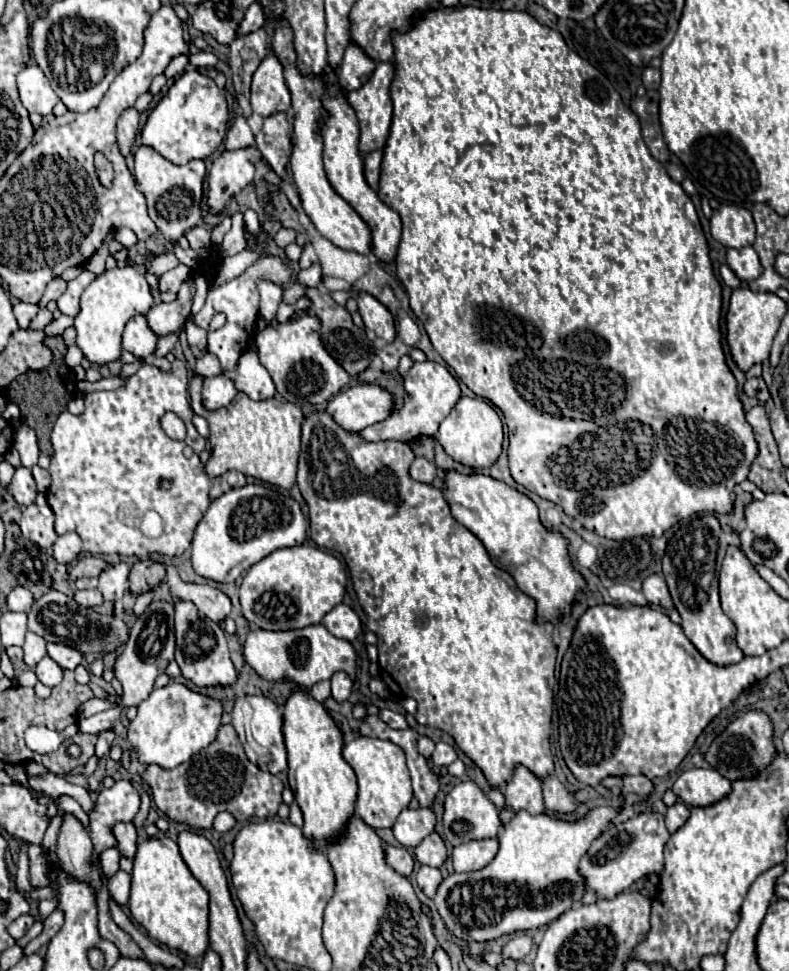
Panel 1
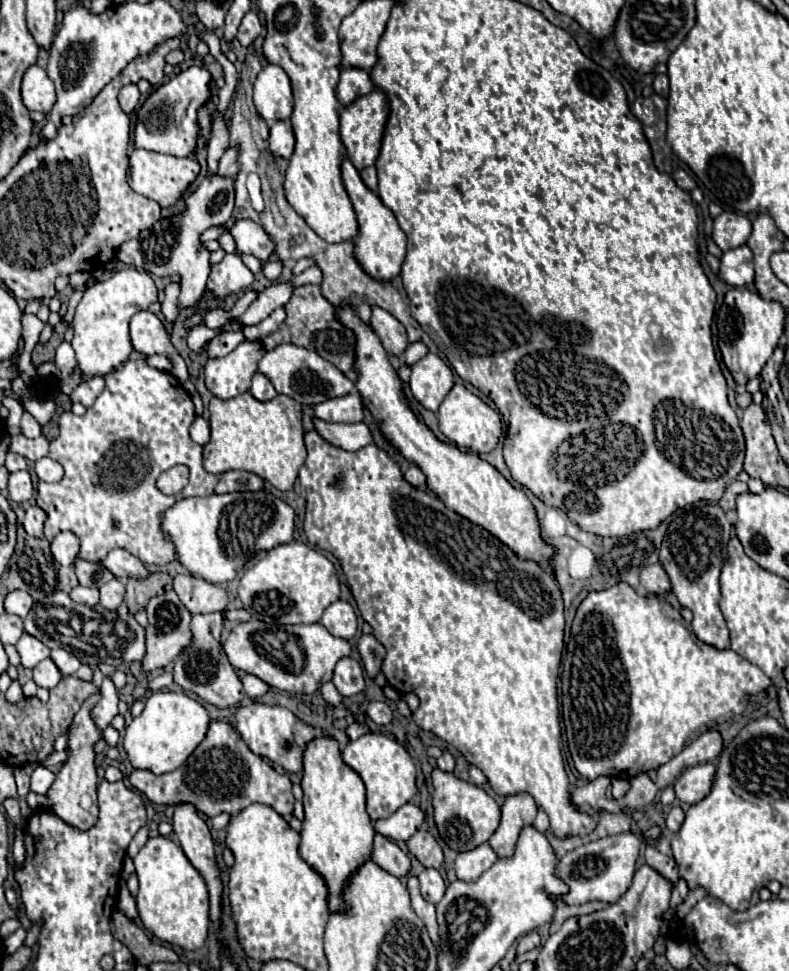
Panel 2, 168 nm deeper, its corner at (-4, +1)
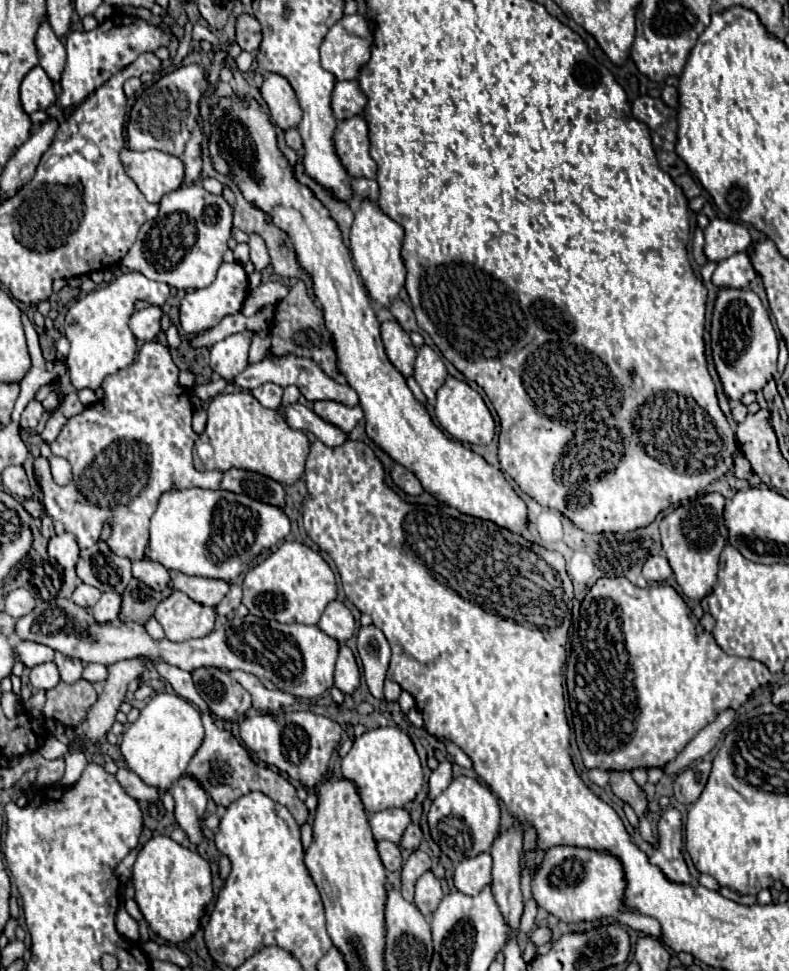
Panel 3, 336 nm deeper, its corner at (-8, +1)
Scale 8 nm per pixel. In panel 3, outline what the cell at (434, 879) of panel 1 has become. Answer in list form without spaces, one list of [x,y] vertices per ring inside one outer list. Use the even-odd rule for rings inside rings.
[[[431,871],[423,873],[419,877],[417,885],[415,885],[415,905],[417,905],[417,909],[425,917],[429,917],[429,915],[435,913],[441,899],[443,899],[443,893],[441,893],[439,879]]]

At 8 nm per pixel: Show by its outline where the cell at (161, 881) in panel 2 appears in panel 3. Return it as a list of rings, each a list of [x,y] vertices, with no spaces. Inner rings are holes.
[[[151,837],[137,855],[133,865],[135,901],[149,927],[165,941],[187,941],[203,917],[205,905],[211,901],[211,869],[209,863],[195,851],[175,843],[171,837]]]

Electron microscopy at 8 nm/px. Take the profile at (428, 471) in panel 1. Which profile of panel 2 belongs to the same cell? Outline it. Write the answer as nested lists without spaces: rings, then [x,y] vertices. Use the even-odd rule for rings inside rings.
[[[411,465],[411,467],[405,471],[405,479],[407,479],[413,487],[425,487],[425,475],[423,475],[423,471],[421,471],[417,465]]]

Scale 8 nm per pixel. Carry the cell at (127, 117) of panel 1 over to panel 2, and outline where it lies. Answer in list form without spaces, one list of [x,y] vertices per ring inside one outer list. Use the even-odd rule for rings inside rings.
[[[127,85],[127,87],[123,87],[123,89],[119,91],[119,103],[121,103],[121,109],[123,109],[127,115],[131,115],[133,109],[137,107],[137,103],[139,103],[139,89],[137,89],[137,85]]]

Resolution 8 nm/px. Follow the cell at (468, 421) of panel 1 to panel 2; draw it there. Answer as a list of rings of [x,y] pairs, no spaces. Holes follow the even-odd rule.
[[[455,385],[451,389],[451,393],[441,403],[437,417],[439,417],[439,429],[441,429],[441,433],[451,443],[455,443],[459,449],[465,447],[465,449],[469,449],[469,451],[473,451],[477,455],[491,453],[497,447],[499,437],[503,433],[499,413],[493,407],[489,407],[481,397],[477,397],[469,389],[465,389],[463,385]]]

